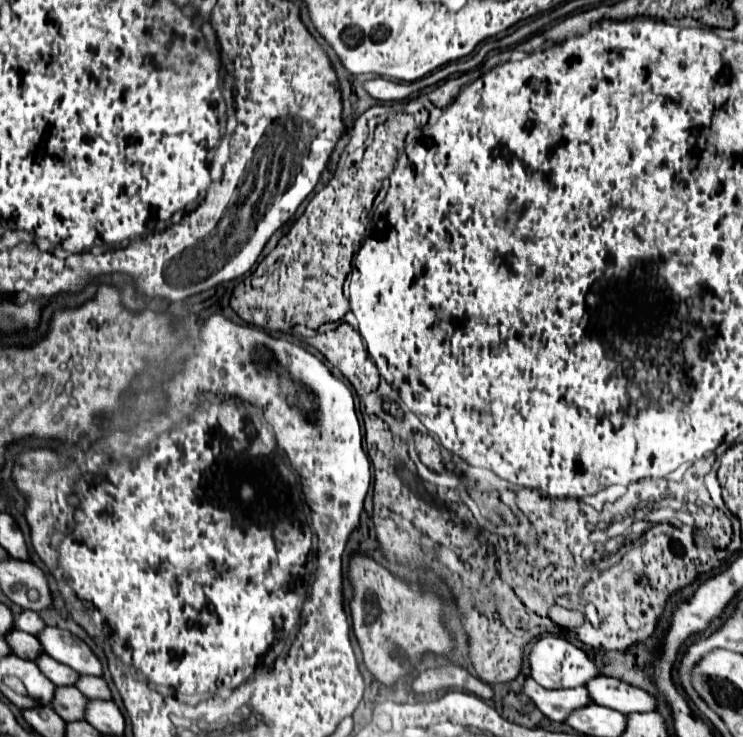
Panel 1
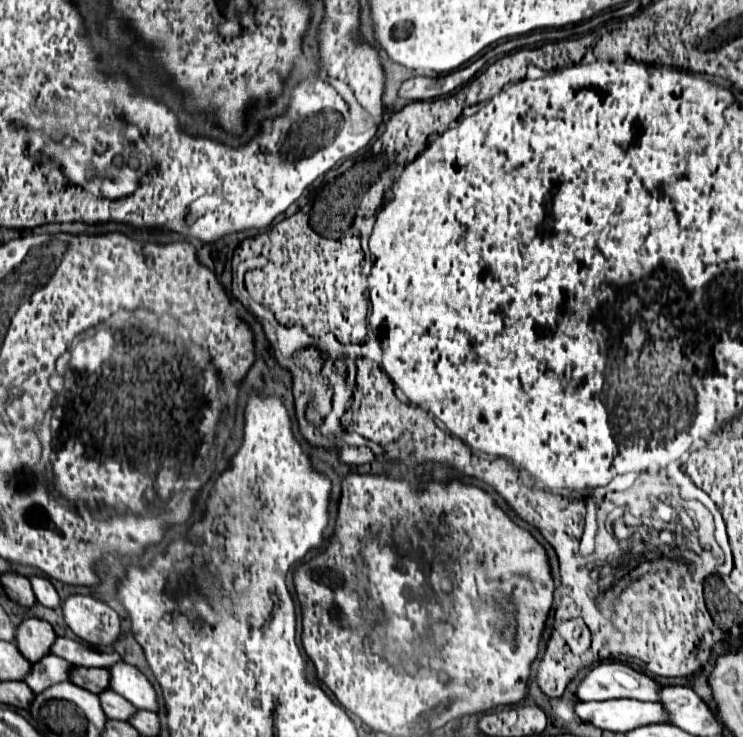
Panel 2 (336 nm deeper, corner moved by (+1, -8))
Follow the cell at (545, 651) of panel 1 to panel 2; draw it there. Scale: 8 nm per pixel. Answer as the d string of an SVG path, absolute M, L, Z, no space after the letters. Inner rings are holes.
M603 661L595 665L589 675L579 683L577 697L581 701L607 701L607 699L639 699L659 701L661 683L643 671L635 671L619 661Z

